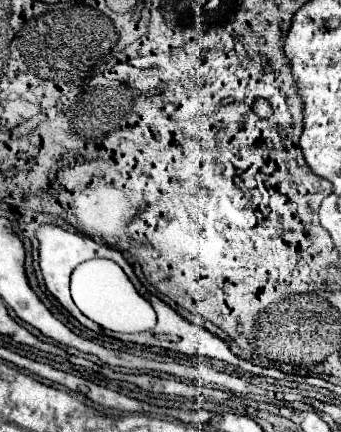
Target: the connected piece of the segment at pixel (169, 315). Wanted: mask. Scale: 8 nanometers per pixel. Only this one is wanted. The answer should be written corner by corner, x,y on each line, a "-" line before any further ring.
146,296
148,302
154,306
156,314
158,314
158,322
152,330
146,330
146,332
138,332
138,334
116,334
116,332
108,332
104,330
104,334
108,336
114,336
118,340
124,340
124,342
136,342
136,344
144,344
144,346
158,346
158,348
166,348
166,350
176,350
176,352
182,352
182,354
194,354
194,356
208,356
208,358
216,358
216,360
224,360
224,362
230,362
230,364
240,367
243,370
268,370
261,366
254,365
253,363
243,360
232,354
230,348
220,340
216,338
214,334
210,334
206,328
200,328
200,326
194,326
190,322
186,322
180,314
176,314
168,304
164,304
160,298
156,296

